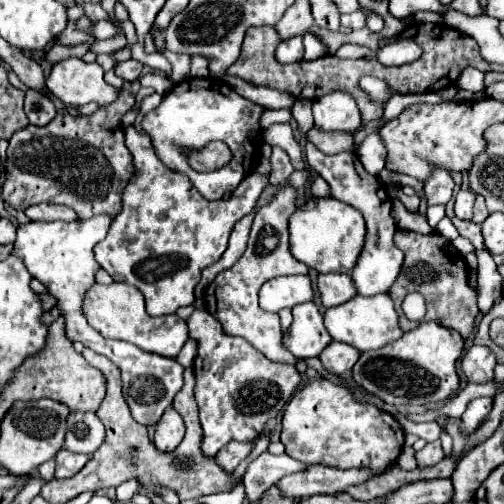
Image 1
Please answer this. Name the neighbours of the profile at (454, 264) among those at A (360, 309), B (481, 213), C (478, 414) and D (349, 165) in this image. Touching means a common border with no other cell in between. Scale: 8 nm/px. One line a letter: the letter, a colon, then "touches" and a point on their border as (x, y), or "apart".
A: touches (397, 312)
B: apart
C: apart
D: touches (402, 262)

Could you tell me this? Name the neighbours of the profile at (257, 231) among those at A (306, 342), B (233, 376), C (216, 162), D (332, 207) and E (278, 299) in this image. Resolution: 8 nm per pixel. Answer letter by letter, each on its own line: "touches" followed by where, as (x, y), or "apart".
A: touches (287, 347)
B: touches (248, 342)
C: apart
D: touches (289, 241)
E: touches (266, 282)

